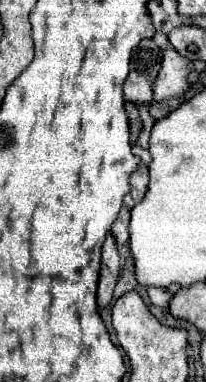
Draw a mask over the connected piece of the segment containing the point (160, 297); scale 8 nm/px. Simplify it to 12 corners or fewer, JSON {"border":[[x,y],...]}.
{"border":[[149,290],[151,304],[165,308],[173,294],[167,290]]}

